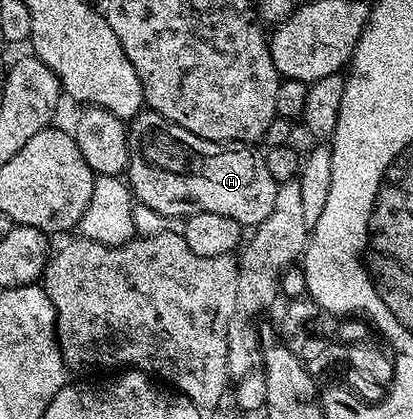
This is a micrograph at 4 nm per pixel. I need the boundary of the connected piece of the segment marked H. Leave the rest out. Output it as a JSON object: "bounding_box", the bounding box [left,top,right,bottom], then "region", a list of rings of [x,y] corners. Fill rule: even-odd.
{"bounding_box":[127,111,279,227],"region":[[[142,111],[128,122],[127,132],[129,134],[129,168],[127,170],[127,184],[132,192],[132,196],[136,198],[140,204],[146,205],[153,211],[157,211],[159,215],[169,217],[186,218],[203,211],[211,211],[215,215],[228,215],[230,219],[235,219],[243,227],[255,227],[259,223],[263,223],[263,219],[267,219],[267,215],[271,215],[271,209],[275,207],[275,195],[277,194],[277,186],[279,182],[271,179],[271,171],[267,171],[267,163],[264,156],[260,152],[256,153],[256,148],[250,147],[245,143],[226,143],[223,141],[208,141],[207,139],[199,139],[199,135],[191,135],[191,131],[187,131],[183,127],[179,127],[175,123],[171,123],[167,119],[163,119],[163,115],[152,111]]]}

